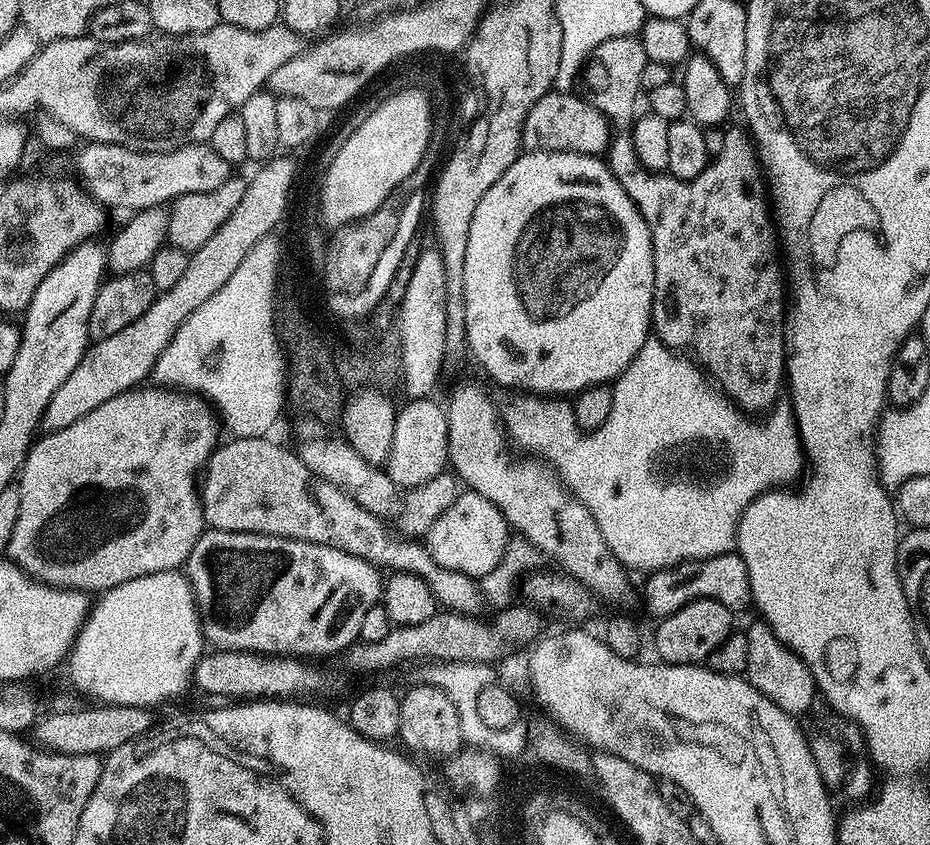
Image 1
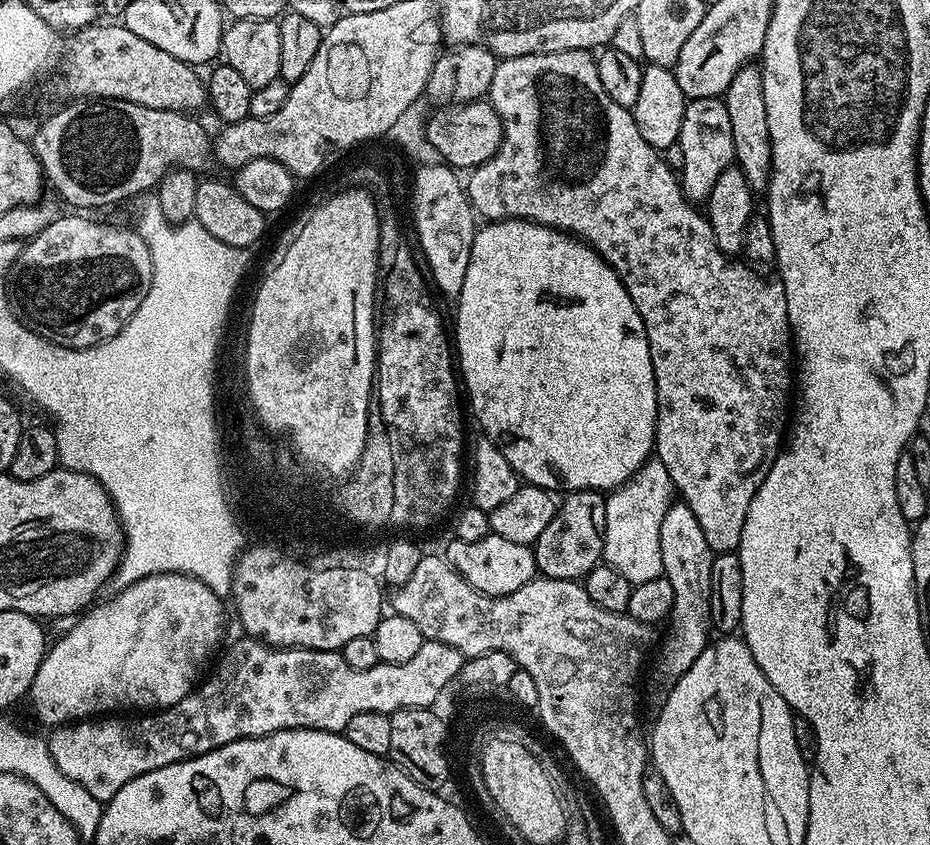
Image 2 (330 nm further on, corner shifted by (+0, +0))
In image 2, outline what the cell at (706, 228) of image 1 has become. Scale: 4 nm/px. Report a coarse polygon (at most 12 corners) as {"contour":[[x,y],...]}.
{"contour":[[589,49],[501,59],[485,221],[589,244],[644,323],[655,459],[740,547],[794,388],[732,264]]}

